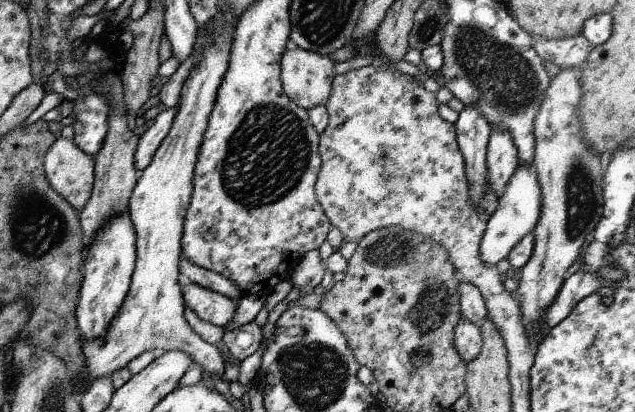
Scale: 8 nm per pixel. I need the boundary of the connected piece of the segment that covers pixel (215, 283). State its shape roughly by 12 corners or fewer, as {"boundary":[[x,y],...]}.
{"boundary":[[180,256],[179,271],[229,299],[242,297],[231,280]]}

